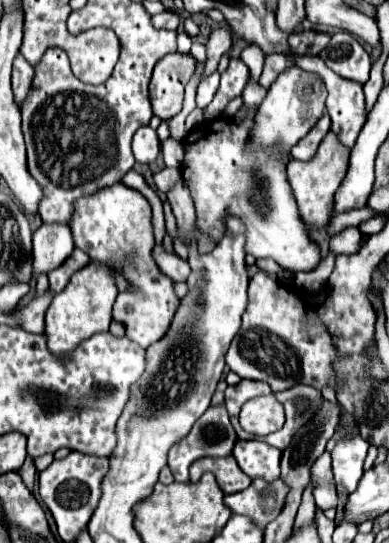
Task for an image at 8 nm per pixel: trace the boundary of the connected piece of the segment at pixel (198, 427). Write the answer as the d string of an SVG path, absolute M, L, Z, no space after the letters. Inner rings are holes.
M210 405L206 409L206 413L200 419L196 419L190 433L168 451L168 467L170 467L176 481L188 481L188 467L196 459L202 459L202 457L226 457L226 455L232 453L236 441L238 441L238 435L236 435L236 431L234 431L234 427L232 427L232 423L228 419L226 407L224 405Z

